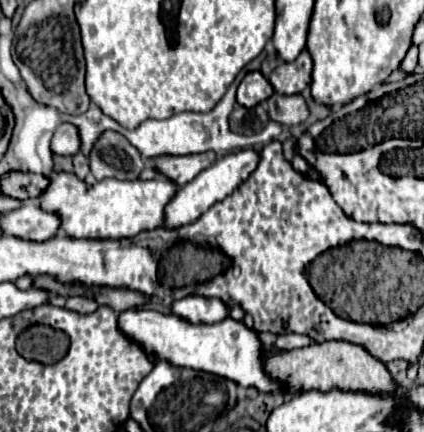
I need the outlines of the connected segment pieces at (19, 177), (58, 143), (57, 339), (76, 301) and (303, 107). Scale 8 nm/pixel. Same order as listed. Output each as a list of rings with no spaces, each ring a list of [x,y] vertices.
[[[11,172],[1,178],[1,190],[7,196],[13,196],[17,200],[27,200],[27,198],[39,198],[47,190],[49,178],[41,174],[23,174],[23,172]]]
[[[61,124],[55,130],[55,136],[51,140],[51,150],[53,150],[53,154],[61,154],[61,156],[77,154],[81,150],[79,130],[73,124]]]
[[[41,326],[41,332],[25,328],[17,338],[17,352],[27,360],[55,364],[55,360],[61,360],[67,354],[67,344],[67,334],[55,328]]]
[[[69,296],[69,298],[67,298],[67,304],[65,304],[67,310],[75,310],[75,312],[81,312],[81,314],[95,312],[97,306],[99,306],[99,304],[95,304],[95,300],[85,298],[85,296]]]
[[[273,94],[267,100],[267,104],[269,104],[271,120],[275,120],[279,124],[297,126],[309,118],[309,106],[301,94],[295,94],[295,96]]]

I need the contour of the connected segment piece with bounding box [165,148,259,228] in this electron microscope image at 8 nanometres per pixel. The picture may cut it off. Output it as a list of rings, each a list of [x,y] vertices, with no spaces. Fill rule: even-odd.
[[[249,148],[233,152],[233,154],[217,160],[213,166],[203,170],[187,186],[179,188],[175,198],[165,208],[165,226],[167,228],[177,228],[177,226],[183,226],[183,224],[189,224],[189,222],[197,220],[203,212],[207,212],[211,208],[211,204],[227,198],[239,184],[243,184],[243,180],[247,180],[247,176],[251,176],[251,172],[255,172],[257,164],[259,164],[259,152],[249,150]]]

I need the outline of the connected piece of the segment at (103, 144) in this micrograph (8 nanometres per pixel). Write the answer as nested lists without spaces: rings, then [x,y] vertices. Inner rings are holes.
[[[103,134],[89,156],[91,174],[97,180],[137,180],[145,168],[139,150],[121,134]]]

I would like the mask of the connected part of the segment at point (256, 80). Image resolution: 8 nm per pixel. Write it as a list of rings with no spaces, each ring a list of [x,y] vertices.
[[[249,72],[237,88],[237,102],[245,108],[253,108],[259,102],[267,100],[271,94],[273,86],[269,84],[269,80],[261,72]]]

